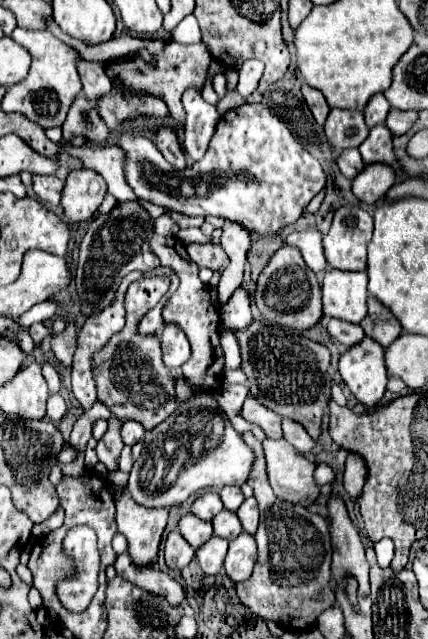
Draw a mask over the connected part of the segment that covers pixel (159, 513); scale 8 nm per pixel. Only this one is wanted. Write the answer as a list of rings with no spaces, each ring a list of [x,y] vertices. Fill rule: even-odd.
[[[125,490],[117,504],[119,532],[129,542],[129,556],[137,566],[149,566],[157,558],[161,534],[167,524],[167,508],[145,508],[137,504]]]

